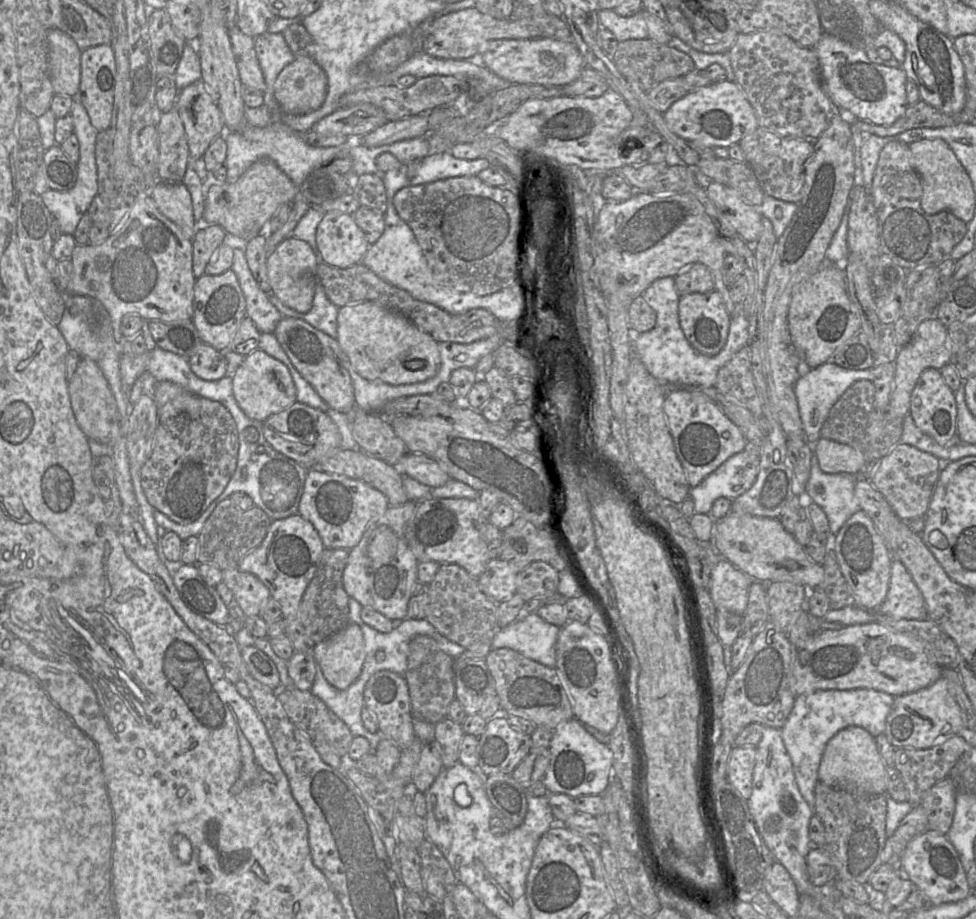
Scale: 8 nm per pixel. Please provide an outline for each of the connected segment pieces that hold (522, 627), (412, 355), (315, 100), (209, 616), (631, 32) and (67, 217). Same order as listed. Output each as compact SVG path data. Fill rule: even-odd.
M535 613L497 630L491 649L509 648L548 667L556 666L556 644L560 628Z
M375 302L340 307L336 340L356 372L367 380L413 384L432 378L440 369L439 343L405 316Z
M309 56L295 57L279 73L274 96L287 114L303 115L322 106L327 92L323 69Z
M183 564L172 574L174 586L183 603L195 614L215 623L226 626L228 623L228 609L215 587L208 585L198 572L197 564Z
M613 9L597 11L601 28L611 31L618 42L631 39L647 39L648 29L641 11L634 16L623 17L616 14Z
M79 91L73 97L73 104L70 111L73 118L74 130L79 141L80 157L77 165L77 181L75 186L69 191L48 190L41 196L45 206L55 217L59 228L63 234L73 234L79 221L87 212L91 202L98 193L97 165L95 157L95 144L98 130L92 125L89 115L80 100Z

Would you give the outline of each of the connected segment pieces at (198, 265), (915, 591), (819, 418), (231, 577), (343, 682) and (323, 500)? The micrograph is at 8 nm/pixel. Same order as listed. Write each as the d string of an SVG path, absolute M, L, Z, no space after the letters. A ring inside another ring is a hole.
M209 225L196 231L191 239L193 246L193 273L195 278L206 275L205 268L213 253L223 244L226 233L219 225Z
M897 559L891 564L887 596L878 612L896 619L928 618L923 596L906 567Z
M826 362L807 373L801 375L794 386L798 402L800 417L803 424L803 434L810 444L816 443L820 438L820 430L828 417L829 411L840 396L856 381L873 381L875 375L871 369L851 370L843 368L835 363Z
M237 568L222 570L222 582L230 589L247 617L259 615L270 599L268 588L255 575Z
M349 623L340 632L315 645L311 652L328 683L345 690L358 679L365 661L361 628Z
M308 470L298 514L317 530L324 548L351 550L366 528L381 517L390 505L386 496L367 483L343 475Z

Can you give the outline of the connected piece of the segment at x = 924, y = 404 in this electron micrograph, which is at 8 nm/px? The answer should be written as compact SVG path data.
M927 369L920 375L911 394L909 415L915 425L941 446L951 444L957 433L957 402L954 391L945 383L938 369Z

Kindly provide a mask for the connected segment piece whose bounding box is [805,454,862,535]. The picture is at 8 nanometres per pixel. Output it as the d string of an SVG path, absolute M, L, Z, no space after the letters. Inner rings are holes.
M812 455L810 476L805 492L812 502L819 505L826 513L833 535L836 535L843 524L860 510L854 494L857 477L862 476L849 473L825 473L820 469L816 455Z

